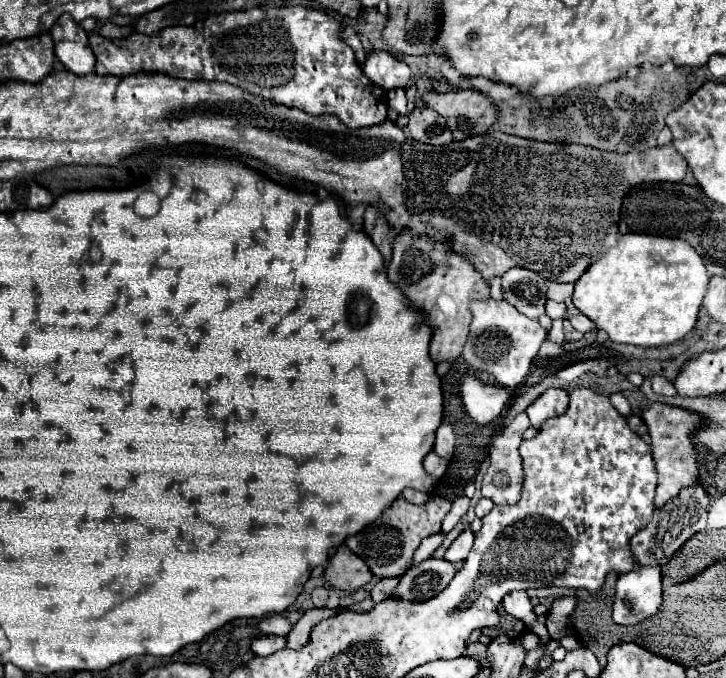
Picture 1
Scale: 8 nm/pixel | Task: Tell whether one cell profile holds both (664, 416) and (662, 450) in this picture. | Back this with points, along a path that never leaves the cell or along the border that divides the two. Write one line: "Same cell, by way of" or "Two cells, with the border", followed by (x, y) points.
Same cell, by way of (657, 441)

